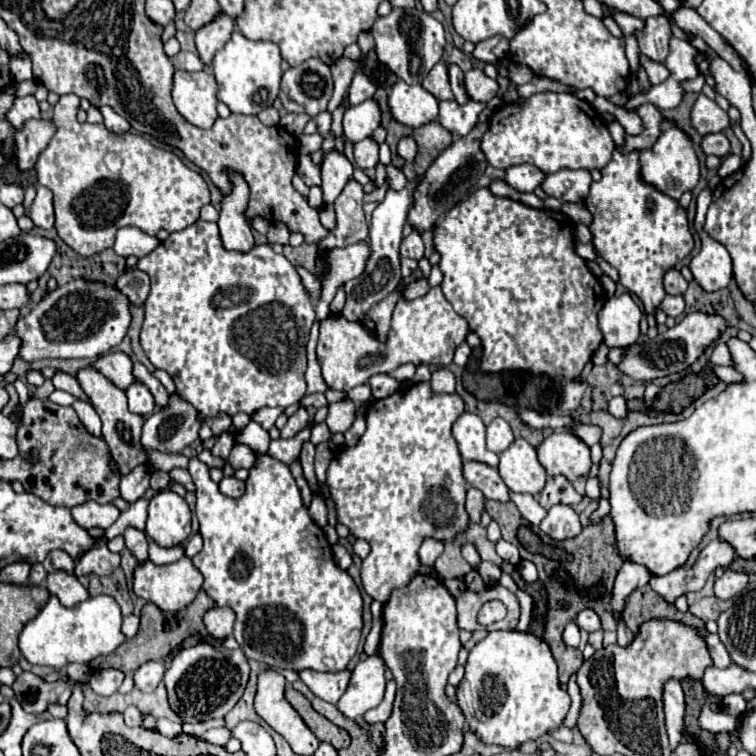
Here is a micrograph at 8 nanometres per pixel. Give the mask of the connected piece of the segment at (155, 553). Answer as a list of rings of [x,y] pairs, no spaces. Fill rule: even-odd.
[[[148,539],[148,557],[156,565],[165,565],[176,562],[184,556],[184,548],[161,548],[152,539]]]

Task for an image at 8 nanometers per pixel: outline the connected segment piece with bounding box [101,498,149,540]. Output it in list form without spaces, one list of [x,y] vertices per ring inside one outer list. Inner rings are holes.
[[[139,498],[137,502],[133,502],[125,512],[121,512],[121,516],[115,520],[115,524],[103,532],[101,538],[111,540],[115,536],[121,536],[125,532],[125,528],[129,528],[129,526],[133,526],[137,530],[145,530],[147,504],[149,504],[149,498]]]

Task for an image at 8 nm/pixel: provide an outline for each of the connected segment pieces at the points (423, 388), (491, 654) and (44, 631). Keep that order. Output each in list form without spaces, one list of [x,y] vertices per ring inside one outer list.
[[[419,382],[409,390],[399,390],[367,408],[365,434],[355,446],[341,446],[327,468],[325,484],[335,504],[337,522],[345,524],[355,538],[363,538],[371,544],[371,552],[361,566],[361,580],[365,592],[381,604],[389,600],[393,590],[407,586],[417,574],[425,574],[425,566],[419,560],[419,546],[427,536],[447,542],[459,536],[469,524],[469,516],[465,512],[467,490],[462,459],[451,432],[453,422],[461,414],[461,396],[437,394],[431,390],[431,382]]]
[[[489,632],[469,652],[465,678],[457,688],[457,704],[465,712],[471,730],[485,744],[521,746],[527,740],[563,724],[571,698],[559,686],[557,662],[545,640],[529,632]]]
[[[99,594],[73,608],[61,606],[59,598],[51,596],[49,602],[41,608],[41,612],[29,624],[25,624],[19,636],[19,648],[31,664],[43,664],[57,670],[65,668],[71,662],[89,664],[97,656],[115,652],[125,642],[121,622],[121,608],[113,596]]]

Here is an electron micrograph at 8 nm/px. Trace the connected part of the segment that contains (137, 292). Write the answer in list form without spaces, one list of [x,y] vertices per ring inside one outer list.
[[[131,270],[131,272],[123,272],[117,278],[115,284],[121,292],[125,292],[125,296],[129,296],[129,300],[133,304],[143,304],[145,298],[149,296],[149,274],[143,270]]]

